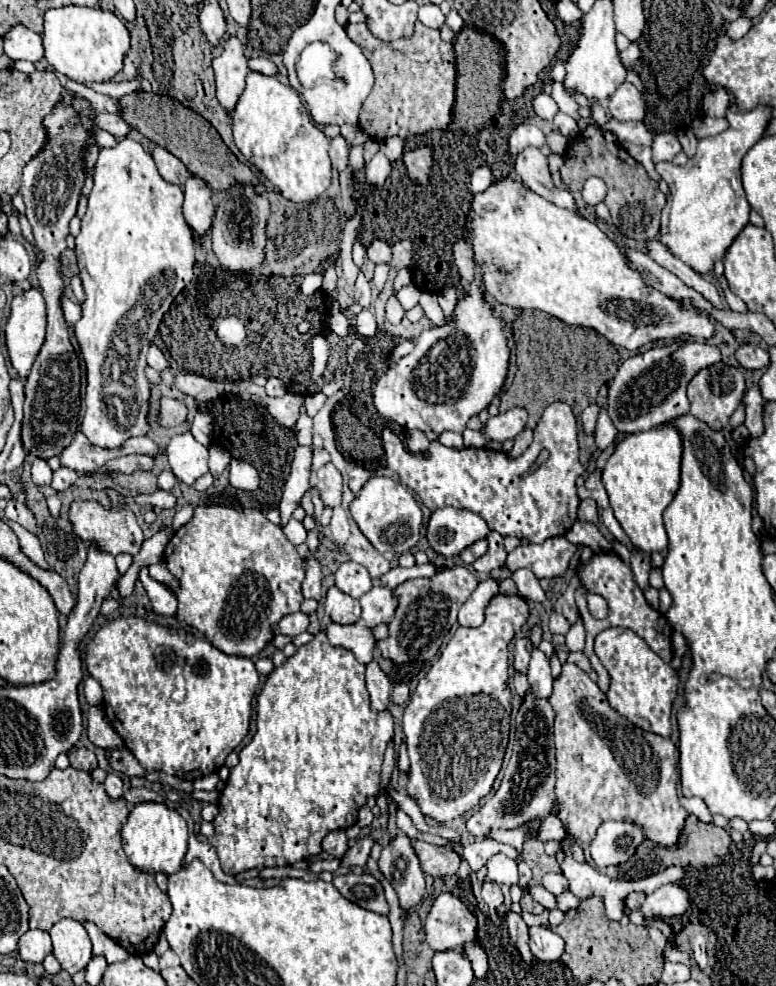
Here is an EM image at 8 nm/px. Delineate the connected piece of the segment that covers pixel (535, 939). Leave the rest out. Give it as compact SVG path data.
M530 927L530 949L540 961L558 961L564 953L564 941L550 929Z

